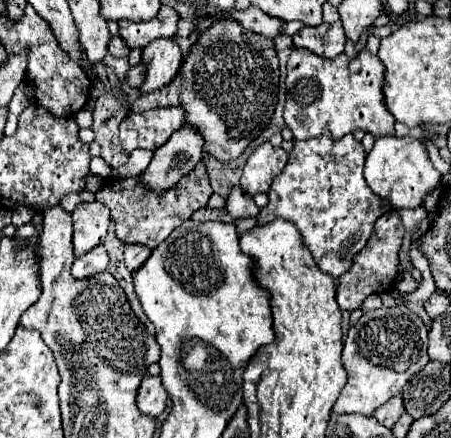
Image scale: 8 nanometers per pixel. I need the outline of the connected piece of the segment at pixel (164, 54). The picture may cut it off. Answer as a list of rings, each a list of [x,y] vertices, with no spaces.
[[[156,39],[144,47],[142,61],[146,63],[146,81],[142,93],[150,93],[168,85],[182,65],[182,51],[174,39]]]

